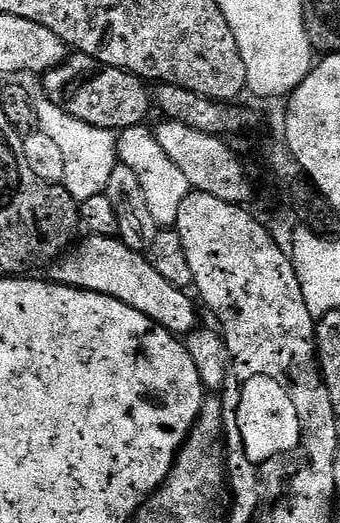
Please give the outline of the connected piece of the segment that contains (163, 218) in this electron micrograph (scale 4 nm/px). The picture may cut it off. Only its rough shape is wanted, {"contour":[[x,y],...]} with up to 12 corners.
{"contour":[[146,124],[120,132],[117,154],[133,163],[157,227],[169,227],[189,180]]}

